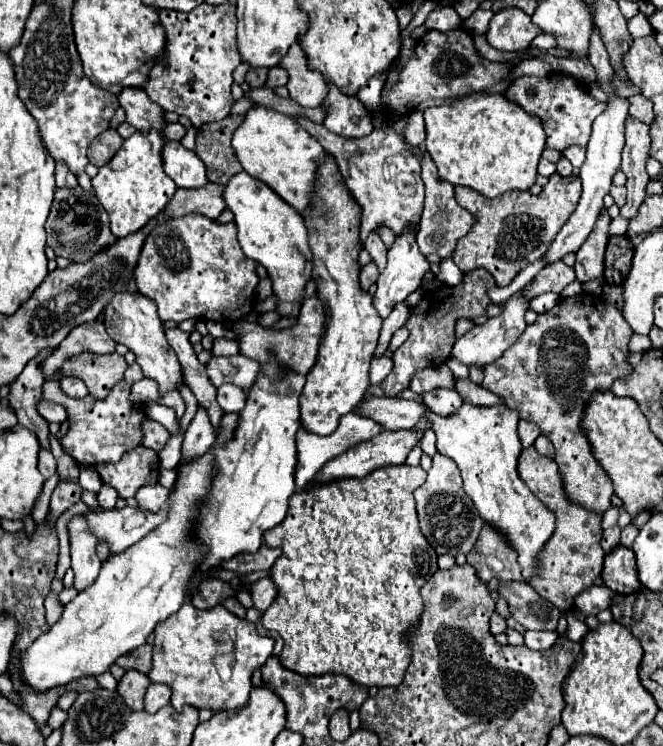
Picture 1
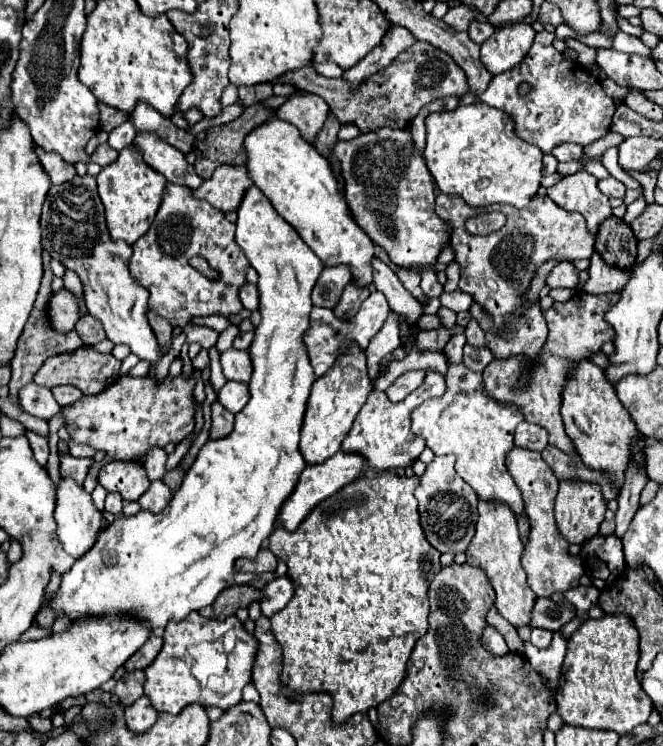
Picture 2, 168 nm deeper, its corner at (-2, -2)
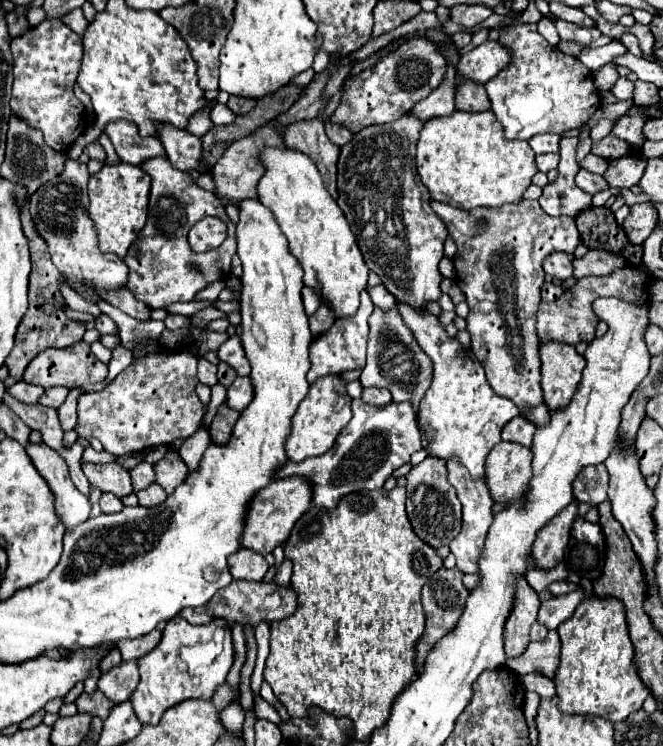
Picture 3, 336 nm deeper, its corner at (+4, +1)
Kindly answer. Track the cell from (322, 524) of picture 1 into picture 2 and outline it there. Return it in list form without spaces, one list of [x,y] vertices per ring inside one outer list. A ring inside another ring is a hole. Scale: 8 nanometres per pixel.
[[[382,471],[374,479],[360,477],[332,499],[326,499],[324,505],[316,505],[296,531],[278,525],[268,539],[268,549],[288,565],[288,579],[294,583],[294,597],[290,603],[270,617],[272,633],[282,645],[284,667],[280,681],[286,685],[284,691],[288,695],[298,691],[332,693],[334,725],[342,725],[354,713],[366,713],[372,705],[396,693],[406,677],[406,663],[412,647],[428,629],[430,607],[426,591],[440,571],[440,553],[424,541],[418,501],[414,497],[418,485],[420,477],[400,477],[390,471]]]

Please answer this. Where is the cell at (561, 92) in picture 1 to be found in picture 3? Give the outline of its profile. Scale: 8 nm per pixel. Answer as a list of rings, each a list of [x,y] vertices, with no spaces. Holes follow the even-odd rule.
[[[514,22],[500,30],[498,42],[510,50],[510,64],[508,68],[500,70],[496,78],[486,82],[486,92],[492,102],[492,112],[504,126],[506,138],[530,140],[534,134],[540,134],[540,132],[562,134],[566,130],[580,128],[582,124],[586,124],[588,118],[600,108],[600,94],[594,88],[592,72],[578,58],[560,52],[558,46],[550,46],[546,38],[536,30],[536,24]]]

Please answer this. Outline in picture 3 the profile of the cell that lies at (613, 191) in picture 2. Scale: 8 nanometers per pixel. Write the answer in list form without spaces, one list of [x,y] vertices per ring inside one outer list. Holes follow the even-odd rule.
[[[580,170],[578,174],[576,174],[576,186],[578,188],[582,188],[584,192],[588,192],[588,194],[596,194],[596,192],[602,192],[602,190],[606,190],[608,188],[608,184],[606,184],[606,180],[600,176],[600,174],[592,174],[592,172],[588,172],[588,170]]]

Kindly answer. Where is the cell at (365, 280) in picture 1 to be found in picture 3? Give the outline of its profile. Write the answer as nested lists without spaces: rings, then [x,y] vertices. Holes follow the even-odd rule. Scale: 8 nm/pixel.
[[[322,304],[322,306],[316,310],[316,314],[312,314],[312,316],[308,318],[308,322],[310,322],[312,338],[318,338],[318,336],[322,336],[324,332],[330,330],[330,326],[334,324],[334,316],[332,316],[332,312],[326,308],[326,304]]]

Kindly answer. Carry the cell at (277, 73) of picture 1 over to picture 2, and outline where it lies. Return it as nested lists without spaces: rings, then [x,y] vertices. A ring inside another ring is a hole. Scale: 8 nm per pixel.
[[[424,41],[414,43],[404,53],[400,53],[386,69],[378,71],[370,79],[364,81],[356,91],[350,93],[344,79],[328,79],[316,73],[314,65],[308,65],[304,69],[296,69],[296,73],[288,73],[288,77],[280,77],[278,83],[292,83],[296,89],[312,91],[320,95],[328,105],[330,111],[338,117],[340,123],[354,123],[360,127],[362,133],[368,133],[372,129],[380,127],[406,127],[416,113],[440,97],[464,97],[468,93],[468,81],[464,77],[464,71],[448,53],[442,53],[434,45],[428,45]]]

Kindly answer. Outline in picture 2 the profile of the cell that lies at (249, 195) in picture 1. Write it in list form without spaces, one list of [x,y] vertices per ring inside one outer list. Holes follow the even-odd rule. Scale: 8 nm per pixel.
[[[256,185],[248,187],[238,207],[236,243],[260,275],[258,291],[262,323],[256,327],[256,337],[248,351],[254,365],[254,373],[248,383],[250,401],[240,413],[236,413],[236,423],[228,437],[206,441],[196,461],[184,475],[186,479],[180,489],[162,513],[154,515],[142,509],[134,517],[118,517],[98,535],[96,545],[82,559],[78,559],[68,573],[62,575],[62,585],[52,601],[56,617],[66,613],[72,621],[82,615],[126,613],[140,617],[152,629],[166,627],[168,621],[178,623],[192,611],[212,605],[222,589],[230,585],[246,585],[257,579],[255,573],[234,572],[234,561],[240,557],[256,559],[260,545],[276,527],[280,507],[292,495],[298,477],[306,467],[306,461],[298,449],[298,439],[306,399],[316,377],[312,373],[302,335],[304,329],[308,329],[308,315],[312,309],[310,293],[322,273],[322,261],[316,253],[312,253],[312,249],[308,249],[308,245],[304,245],[296,229],[292,229],[292,225],[288,225],[276,209],[272,209],[272,203],[264,197],[264,193],[260,193],[260,189],[256,189]]]

